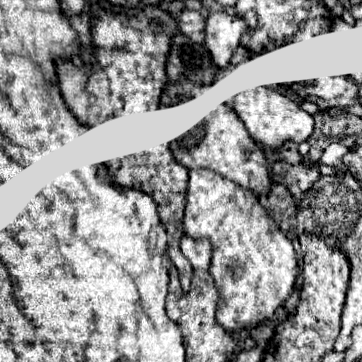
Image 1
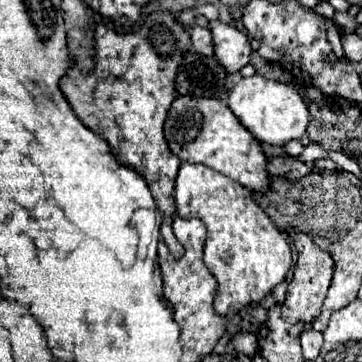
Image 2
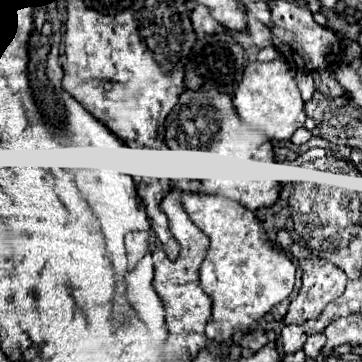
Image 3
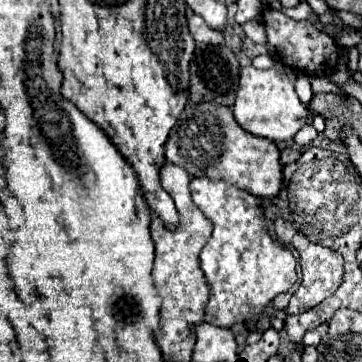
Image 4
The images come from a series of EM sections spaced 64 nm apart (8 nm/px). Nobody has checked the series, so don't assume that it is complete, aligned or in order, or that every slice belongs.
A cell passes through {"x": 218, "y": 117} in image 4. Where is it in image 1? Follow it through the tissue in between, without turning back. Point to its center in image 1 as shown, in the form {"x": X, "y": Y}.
{"x": 201, "y": 135}

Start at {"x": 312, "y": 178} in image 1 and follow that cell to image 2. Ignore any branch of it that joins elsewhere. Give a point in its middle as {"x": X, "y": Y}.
{"x": 286, "y": 168}

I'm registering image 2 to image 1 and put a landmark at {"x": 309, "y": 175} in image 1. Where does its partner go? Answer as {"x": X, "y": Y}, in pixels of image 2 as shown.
{"x": 309, "y": 173}

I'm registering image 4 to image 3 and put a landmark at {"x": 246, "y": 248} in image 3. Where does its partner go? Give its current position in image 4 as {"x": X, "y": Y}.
{"x": 247, "y": 232}

